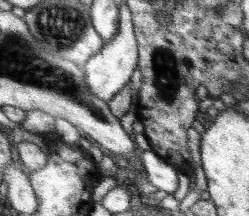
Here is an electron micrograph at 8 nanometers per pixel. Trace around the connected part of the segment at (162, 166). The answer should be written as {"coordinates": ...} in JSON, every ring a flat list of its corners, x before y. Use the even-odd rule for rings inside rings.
{"coordinates":[[151,150,139,152,140,160,147,174,147,181,155,186,158,191,173,194,178,189,178,175,174,166]]}

